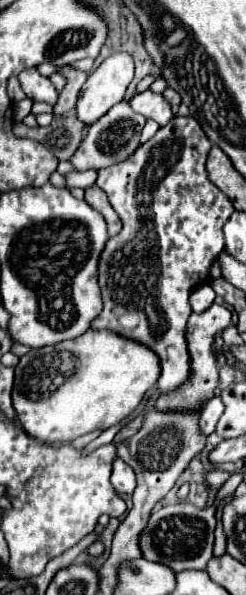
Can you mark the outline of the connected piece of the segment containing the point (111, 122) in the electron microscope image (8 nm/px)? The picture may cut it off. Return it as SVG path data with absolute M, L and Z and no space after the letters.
M119 102L113 106L105 116L101 116L97 122L89 126L87 138L81 142L79 150L71 156L71 164L75 170L101 170L107 166L113 166L117 162L127 160L137 148L139 148L139 136L145 126L145 118L131 110L129 102Z

